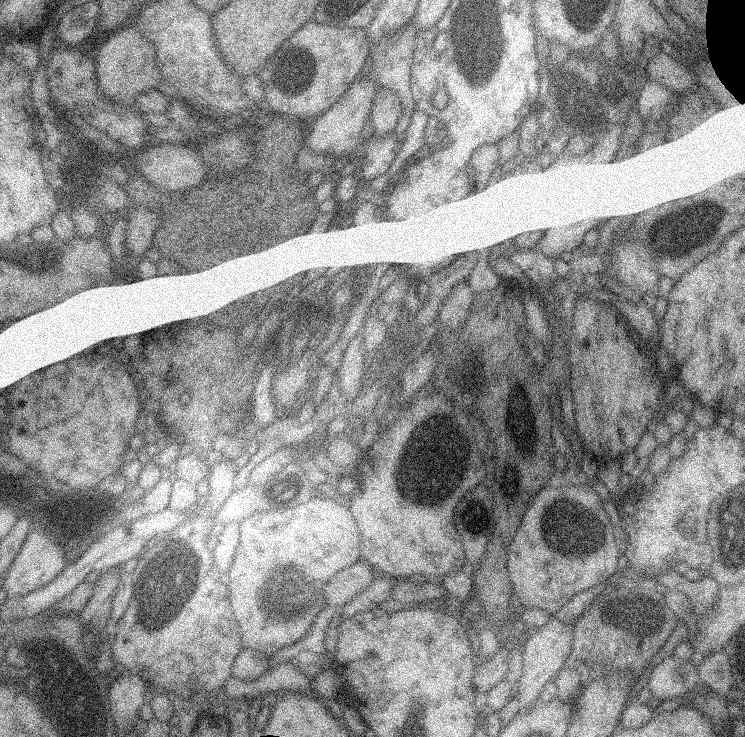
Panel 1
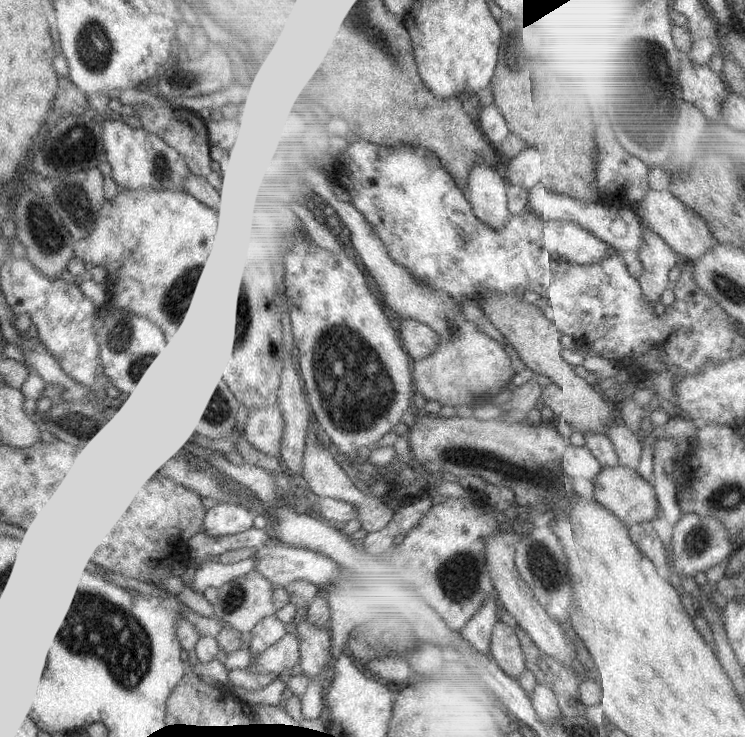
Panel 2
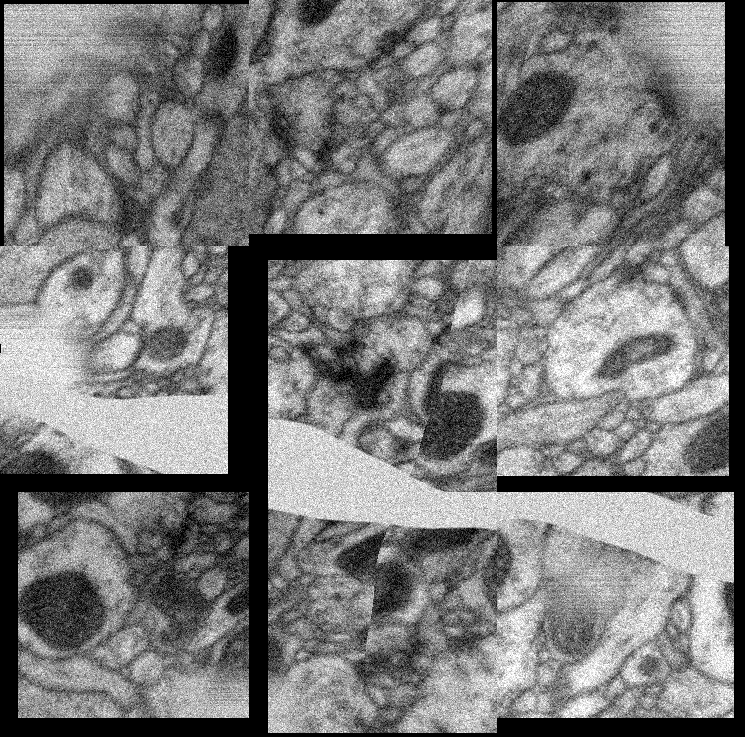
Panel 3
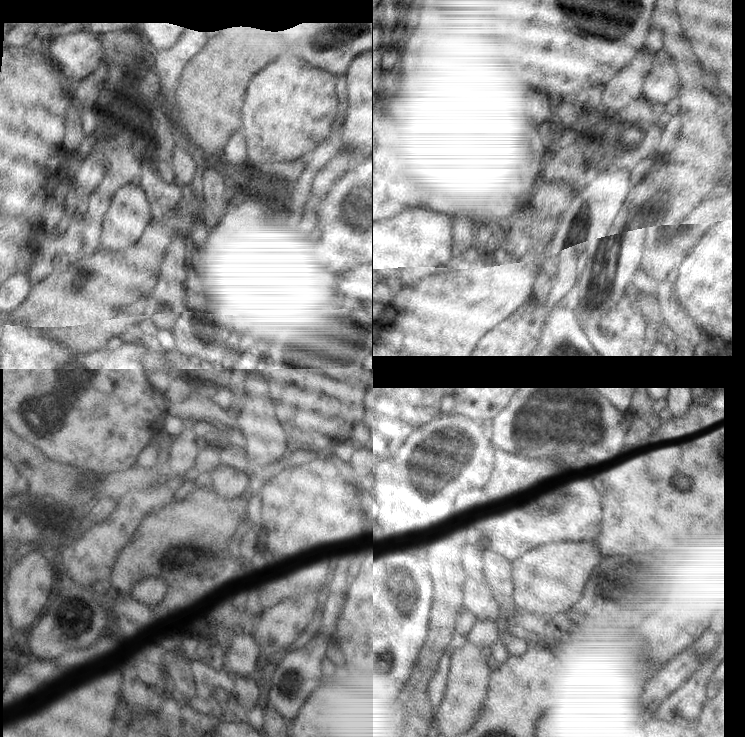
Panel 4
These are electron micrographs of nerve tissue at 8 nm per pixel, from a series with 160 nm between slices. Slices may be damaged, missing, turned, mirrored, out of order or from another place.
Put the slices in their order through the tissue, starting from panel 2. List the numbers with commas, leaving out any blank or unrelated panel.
2, 4, 3, 1

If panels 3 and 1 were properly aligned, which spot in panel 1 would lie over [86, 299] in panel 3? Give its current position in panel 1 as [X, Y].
[321, 68]

